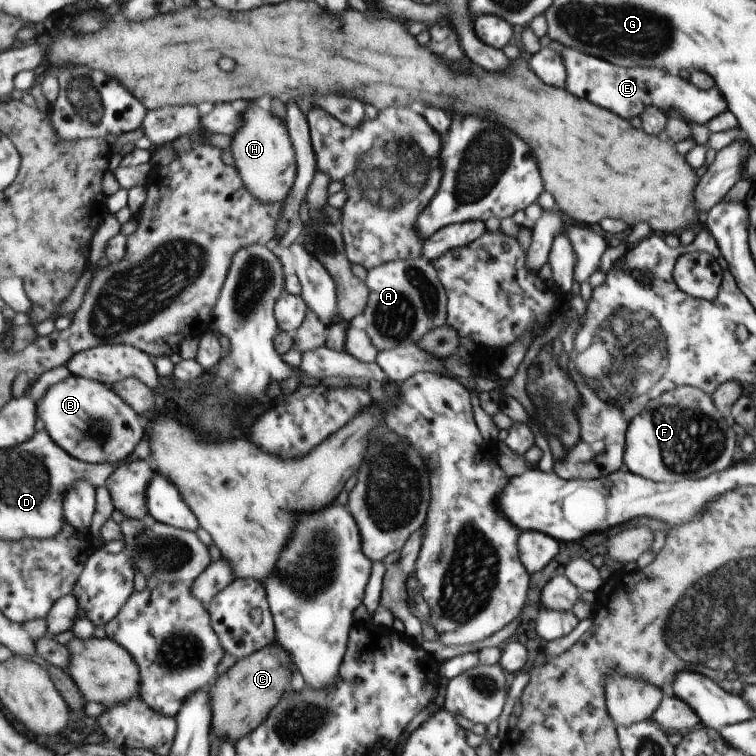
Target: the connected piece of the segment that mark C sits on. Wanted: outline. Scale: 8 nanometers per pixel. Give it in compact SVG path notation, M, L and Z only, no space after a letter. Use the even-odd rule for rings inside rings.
M274 642L243 660L237 660L227 672L217 676L209 688L209 700L213 700L213 734L234 744L235 740L264 723L283 695L281 692L287 688L293 666L289 652Z

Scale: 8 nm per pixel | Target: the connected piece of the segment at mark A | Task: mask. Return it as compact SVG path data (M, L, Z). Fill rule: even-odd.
M422 256L419 258L395 260L366 269L363 284L368 288L368 304L365 304L365 333L377 351L389 348L415 345L429 330L445 325L445 291L440 284L436 268Z

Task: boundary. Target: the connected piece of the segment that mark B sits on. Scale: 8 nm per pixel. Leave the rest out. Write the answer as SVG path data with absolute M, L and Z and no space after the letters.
M70 375L49 386L37 402L37 416L52 440L68 454L85 463L100 464L127 460L143 440L145 421L109 385L97 380Z

